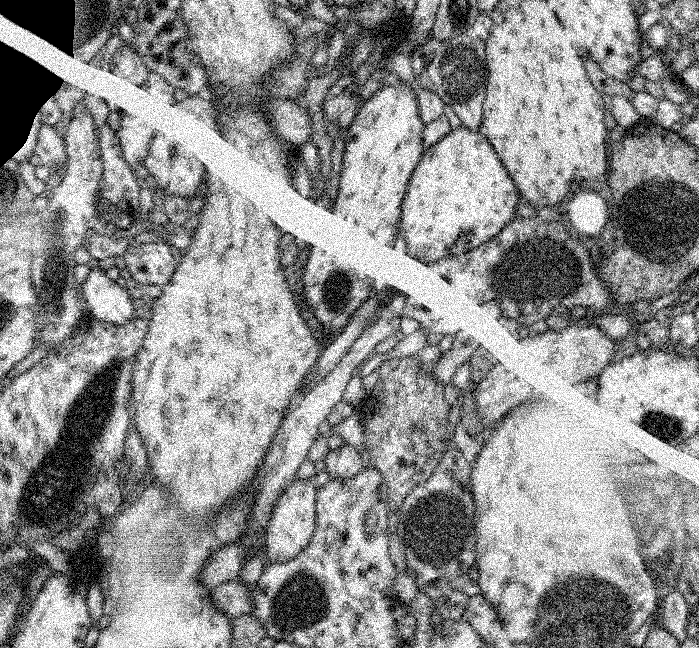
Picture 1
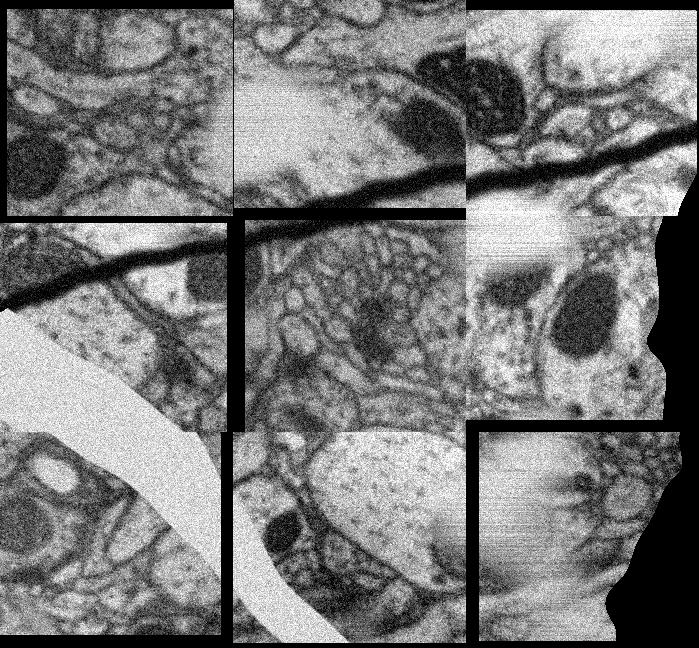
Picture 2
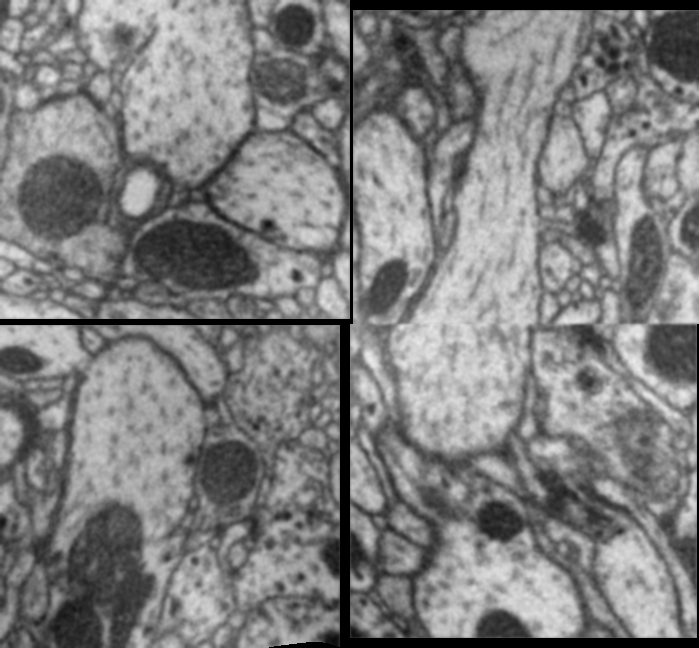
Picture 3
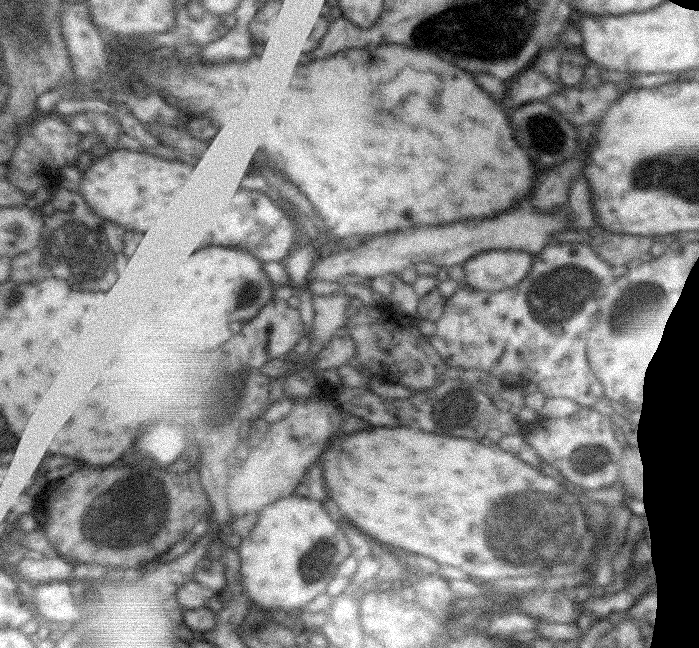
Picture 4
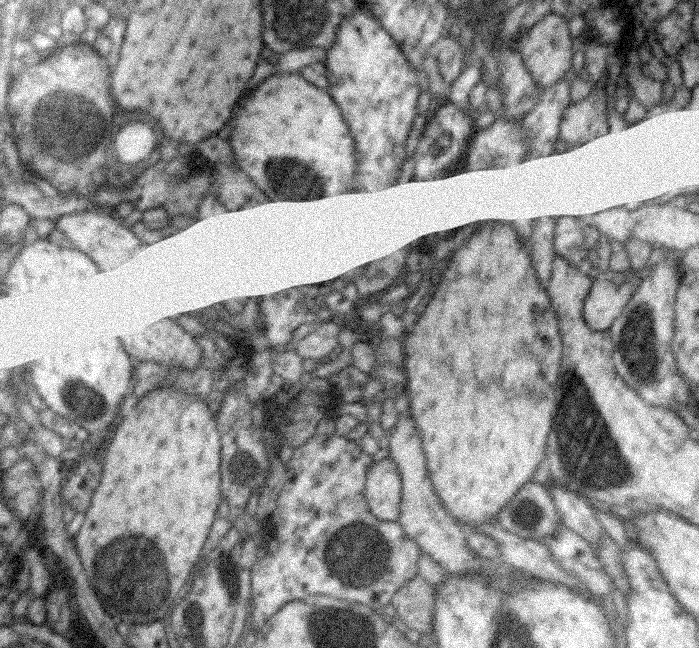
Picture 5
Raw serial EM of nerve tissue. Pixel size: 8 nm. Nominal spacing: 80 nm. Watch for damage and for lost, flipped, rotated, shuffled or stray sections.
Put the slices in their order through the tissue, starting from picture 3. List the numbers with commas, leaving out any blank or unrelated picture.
3, 1, 4, 5, 2

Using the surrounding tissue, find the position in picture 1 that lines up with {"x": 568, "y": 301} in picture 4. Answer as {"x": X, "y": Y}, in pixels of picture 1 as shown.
{"x": 303, "y": 614}

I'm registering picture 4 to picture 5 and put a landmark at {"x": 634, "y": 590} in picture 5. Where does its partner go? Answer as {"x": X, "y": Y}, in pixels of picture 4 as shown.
{"x": 633, "y": 52}

